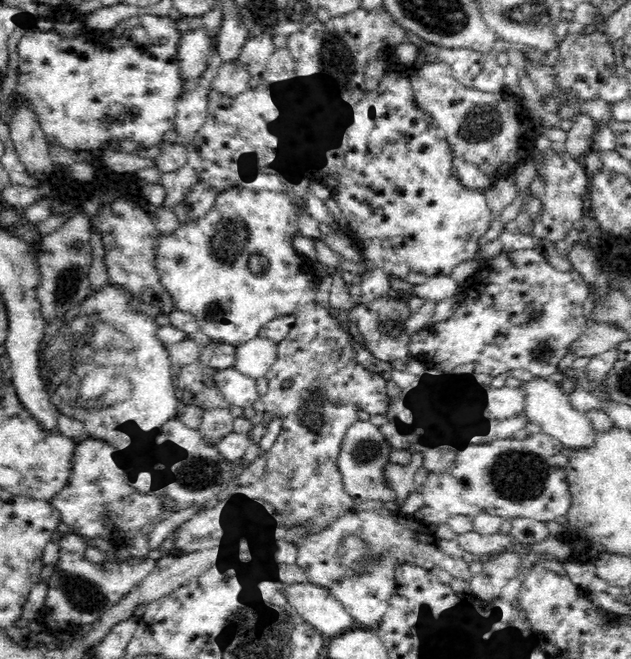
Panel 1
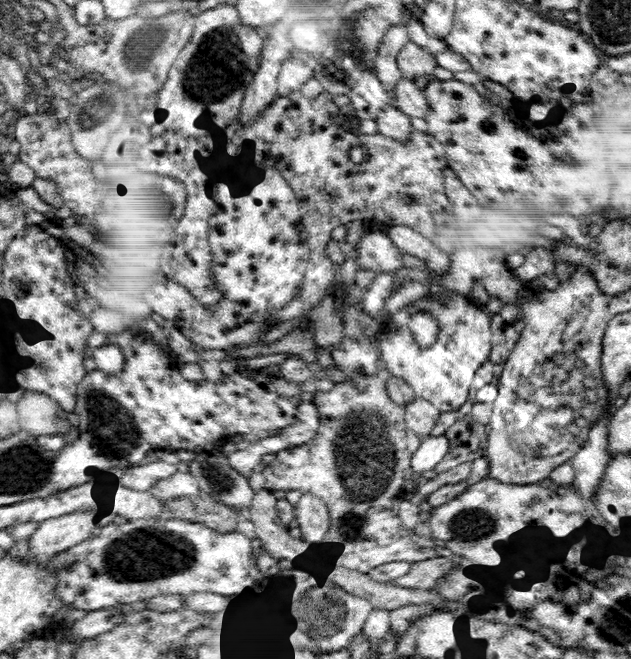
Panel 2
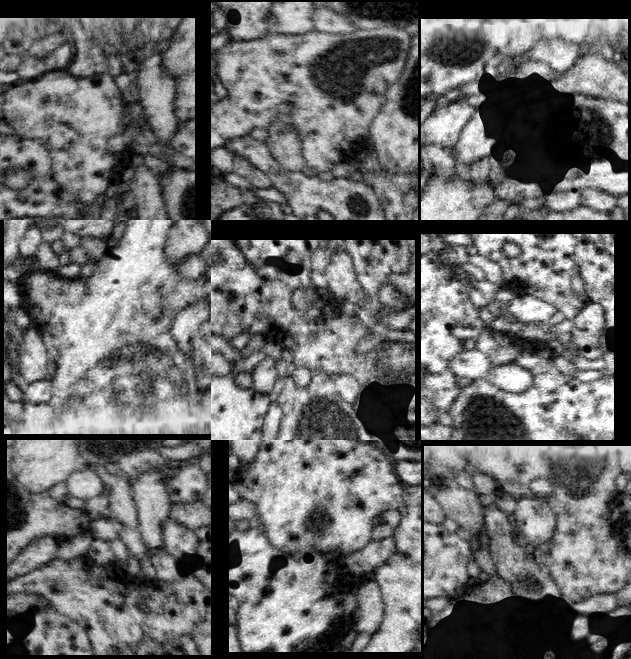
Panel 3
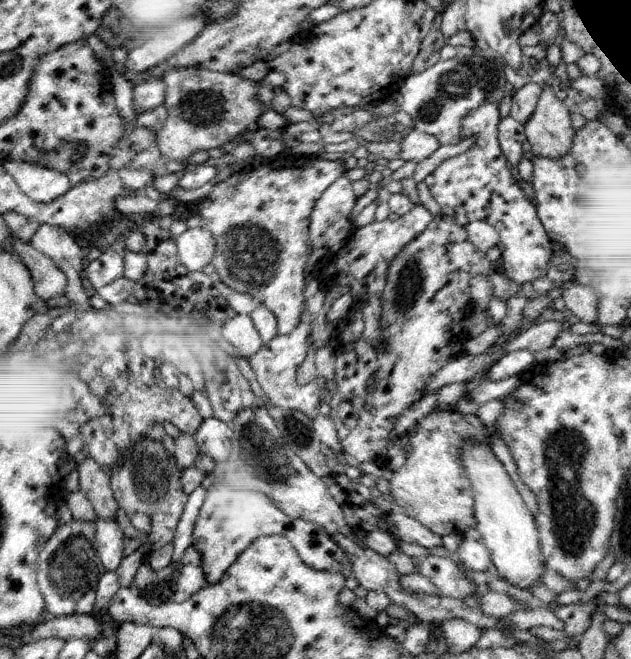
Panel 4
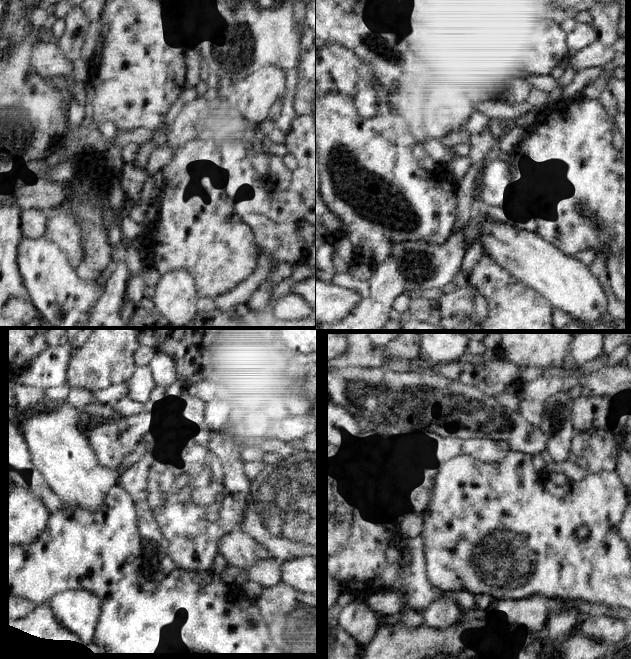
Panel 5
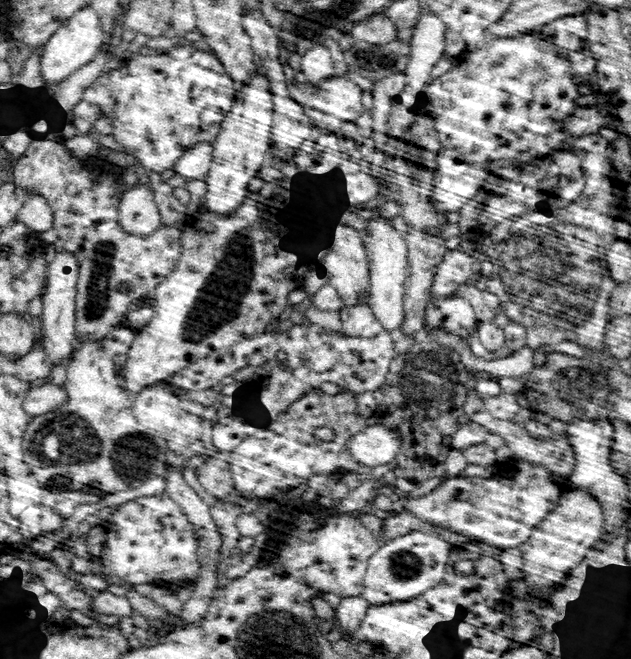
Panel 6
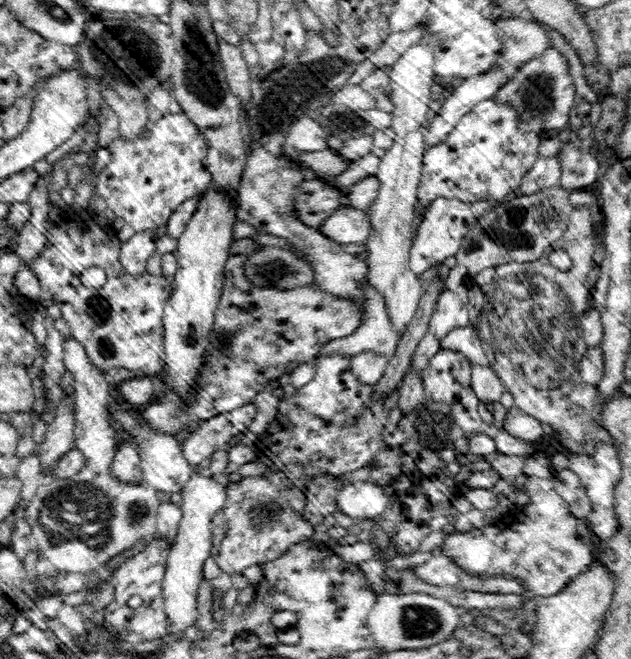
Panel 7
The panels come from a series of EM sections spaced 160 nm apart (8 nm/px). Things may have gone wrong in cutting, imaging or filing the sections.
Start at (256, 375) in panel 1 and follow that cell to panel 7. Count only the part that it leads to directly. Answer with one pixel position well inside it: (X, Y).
(412, 75)

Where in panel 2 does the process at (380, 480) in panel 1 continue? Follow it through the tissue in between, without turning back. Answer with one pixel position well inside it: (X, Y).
(314, 519)

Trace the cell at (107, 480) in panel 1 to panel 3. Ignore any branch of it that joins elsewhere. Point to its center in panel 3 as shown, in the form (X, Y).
(80, 120)

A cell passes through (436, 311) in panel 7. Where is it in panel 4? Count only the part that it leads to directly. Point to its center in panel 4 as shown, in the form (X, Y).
(214, 437)

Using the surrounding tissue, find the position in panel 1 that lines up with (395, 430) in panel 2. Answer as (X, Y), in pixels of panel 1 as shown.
(290, 357)

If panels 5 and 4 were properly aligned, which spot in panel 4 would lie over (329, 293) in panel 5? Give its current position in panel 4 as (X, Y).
(307, 339)

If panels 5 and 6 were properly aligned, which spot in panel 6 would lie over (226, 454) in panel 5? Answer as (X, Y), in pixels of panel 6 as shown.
(531, 358)

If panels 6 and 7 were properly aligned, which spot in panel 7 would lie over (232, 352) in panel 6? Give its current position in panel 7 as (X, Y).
(236, 411)

